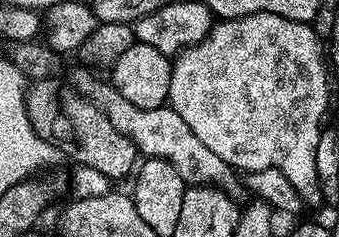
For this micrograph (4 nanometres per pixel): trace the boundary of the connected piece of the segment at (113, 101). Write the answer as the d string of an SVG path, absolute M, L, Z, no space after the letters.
M75 69L71 73L71 78L69 78L71 88L101 109L109 119L109 123L113 123L113 127L117 127L117 131L121 131L129 137L135 144L136 150L144 158L156 157L173 163L173 167L177 167L177 175L181 175L181 179L188 186L213 185L215 188L223 190L224 193L238 194L237 191L238 189L240 191L241 185L238 180L235 182L236 170L227 165L225 159L213 155L213 151L209 151L209 147L205 147L205 143L201 143L197 139L197 135L193 135L189 123L185 123L185 119L181 119L181 115L177 115L175 109L136 107L134 103L129 103L129 99L125 99L115 90L114 84L106 83L107 85L105 85L90 77L88 70L79 69Z

